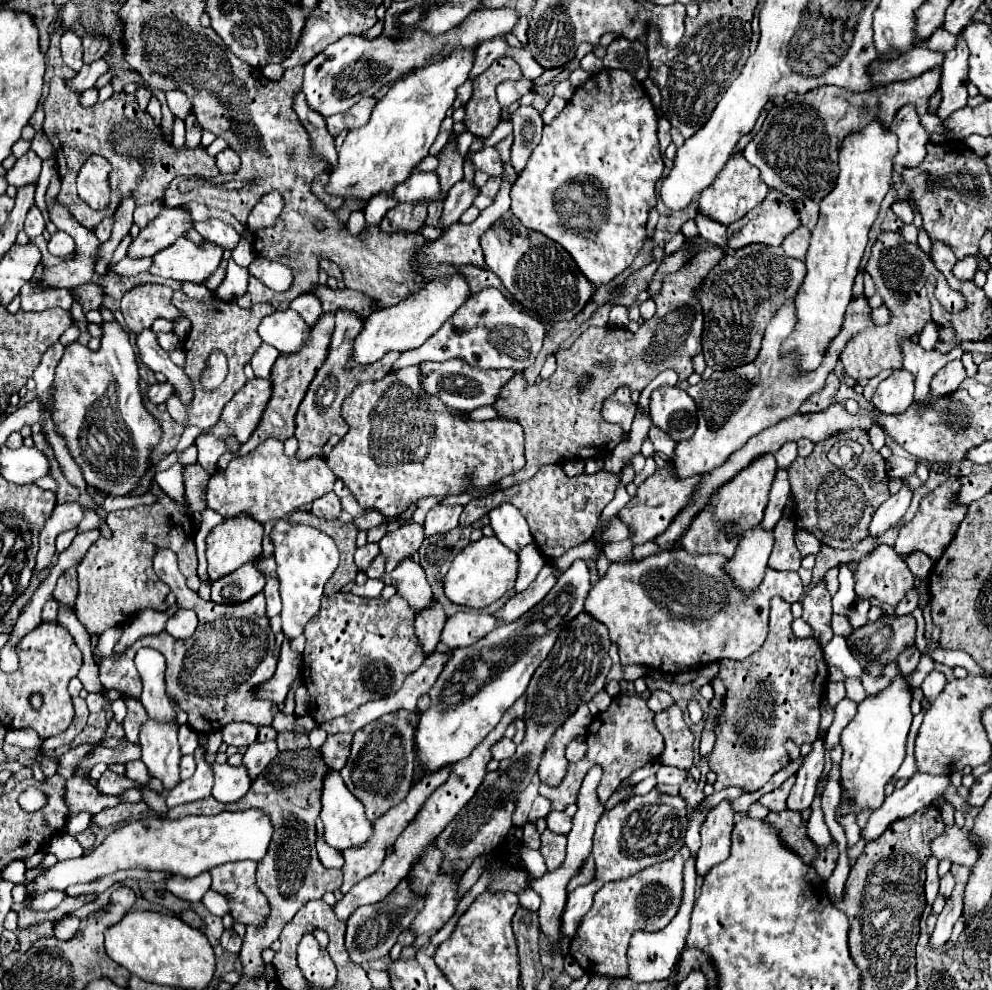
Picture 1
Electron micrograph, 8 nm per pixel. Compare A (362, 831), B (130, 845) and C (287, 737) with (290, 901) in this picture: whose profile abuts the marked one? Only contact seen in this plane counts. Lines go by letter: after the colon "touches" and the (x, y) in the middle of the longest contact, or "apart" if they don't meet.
A: touches (321, 792)
B: touches (270, 820)
C: touches (294, 749)

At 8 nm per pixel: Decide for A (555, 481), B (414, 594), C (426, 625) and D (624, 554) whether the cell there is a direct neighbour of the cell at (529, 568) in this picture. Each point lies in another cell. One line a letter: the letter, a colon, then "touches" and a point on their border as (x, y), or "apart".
A: touches (540, 551)
B: apart
C: apart
D: apart

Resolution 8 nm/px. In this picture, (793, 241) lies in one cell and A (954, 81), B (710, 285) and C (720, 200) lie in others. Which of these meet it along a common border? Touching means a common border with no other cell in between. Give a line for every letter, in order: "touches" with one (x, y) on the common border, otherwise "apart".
A: apart
B: touches (788, 255)
C: apart

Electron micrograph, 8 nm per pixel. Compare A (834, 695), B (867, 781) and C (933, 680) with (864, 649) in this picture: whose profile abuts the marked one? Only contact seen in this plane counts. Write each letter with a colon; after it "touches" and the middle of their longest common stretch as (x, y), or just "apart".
A: apart
B: touches (902, 652)
C: apart

